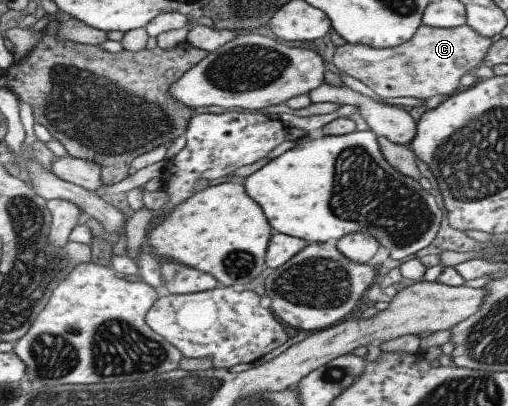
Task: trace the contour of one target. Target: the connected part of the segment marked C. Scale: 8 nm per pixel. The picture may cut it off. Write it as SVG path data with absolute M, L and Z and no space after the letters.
M422 24L407 42L393 48L373 48L366 44L349 43L337 46L332 55L332 62L341 73L361 81L383 99L399 98L399 96L426 99L434 94L456 92L460 86L461 76L478 68L491 45L489 38L477 34L466 24L455 28L433 28Z

